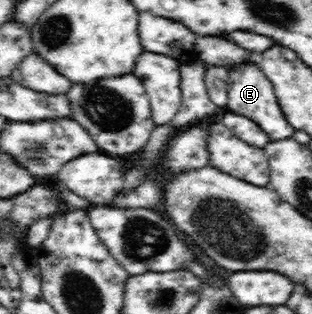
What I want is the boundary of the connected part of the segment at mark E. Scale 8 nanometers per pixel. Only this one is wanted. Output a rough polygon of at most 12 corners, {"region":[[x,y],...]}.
{"region":[[255,63],[229,69],[227,109],[271,141],[292,137],[273,85]]}

